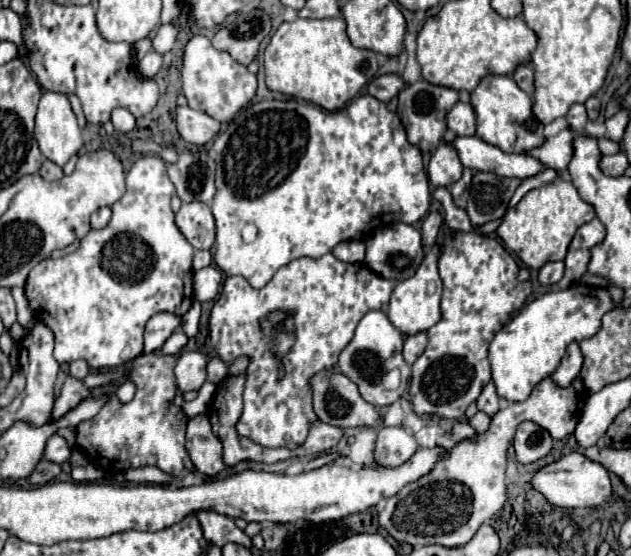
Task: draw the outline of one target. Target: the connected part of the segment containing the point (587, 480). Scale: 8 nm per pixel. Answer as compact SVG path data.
M571 452L557 462L551 462L545 468L537 470L531 478L531 486L559 508L591 508L605 504L611 496L611 482L605 466L587 460L581 452Z

